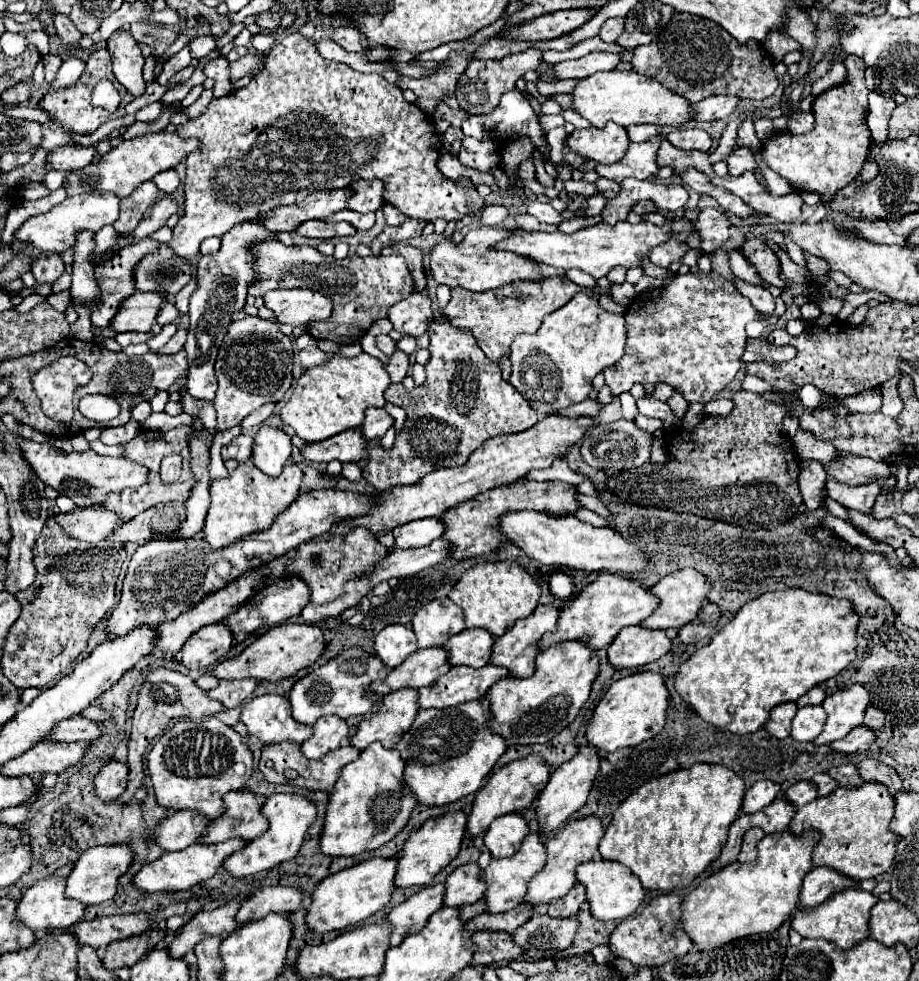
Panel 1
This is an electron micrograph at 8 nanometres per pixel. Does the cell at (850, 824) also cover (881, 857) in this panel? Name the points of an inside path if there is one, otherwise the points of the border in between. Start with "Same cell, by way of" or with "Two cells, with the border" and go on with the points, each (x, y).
Same cell, by way of (861, 840)

